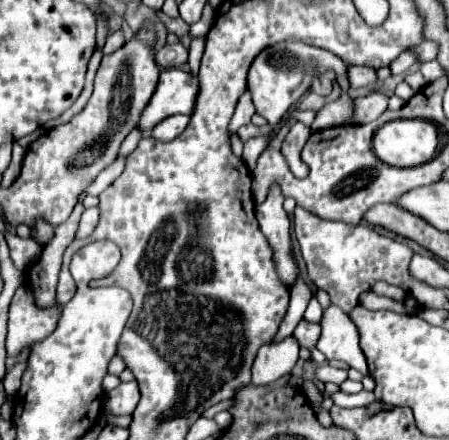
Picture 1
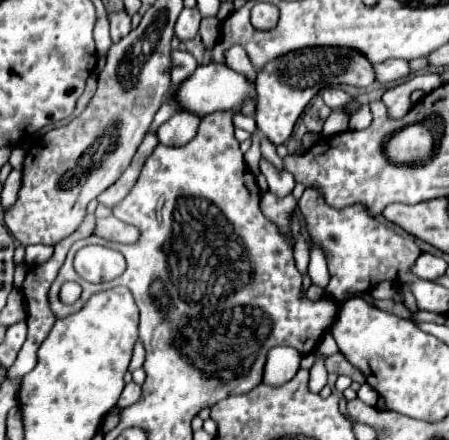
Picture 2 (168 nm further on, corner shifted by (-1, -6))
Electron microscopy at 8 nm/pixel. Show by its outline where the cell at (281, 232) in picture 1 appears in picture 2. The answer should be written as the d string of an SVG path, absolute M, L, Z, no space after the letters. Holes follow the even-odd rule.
M264 159L260 161L260 171L262 171L262 175L268 181L270 193L274 193L276 197L286 197L286 195L292 193L292 189L294 189L294 177L288 171L276 169L272 163L268 163Z

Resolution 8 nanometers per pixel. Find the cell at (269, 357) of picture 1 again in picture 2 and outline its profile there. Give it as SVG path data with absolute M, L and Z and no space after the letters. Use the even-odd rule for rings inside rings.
M290 347L270 349L266 363L264 363L262 383L272 385L272 387L280 387L280 385L288 383L300 369L300 359L302 359L302 355L296 349L290 349Z

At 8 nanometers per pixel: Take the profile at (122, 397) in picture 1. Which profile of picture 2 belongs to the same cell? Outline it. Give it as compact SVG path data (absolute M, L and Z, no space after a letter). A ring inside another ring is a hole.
M128 383L128 385L124 387L120 399L118 399L118 407L120 407L120 409L130 407L130 405L136 403L138 399L140 399L140 385L136 385L136 383Z

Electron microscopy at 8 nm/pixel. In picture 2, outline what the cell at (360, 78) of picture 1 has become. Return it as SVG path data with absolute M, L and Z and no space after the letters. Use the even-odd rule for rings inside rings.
M390 59L384 63L378 63L372 67L376 73L376 83L388 83L388 81L398 81L410 73L408 61L400 59Z

